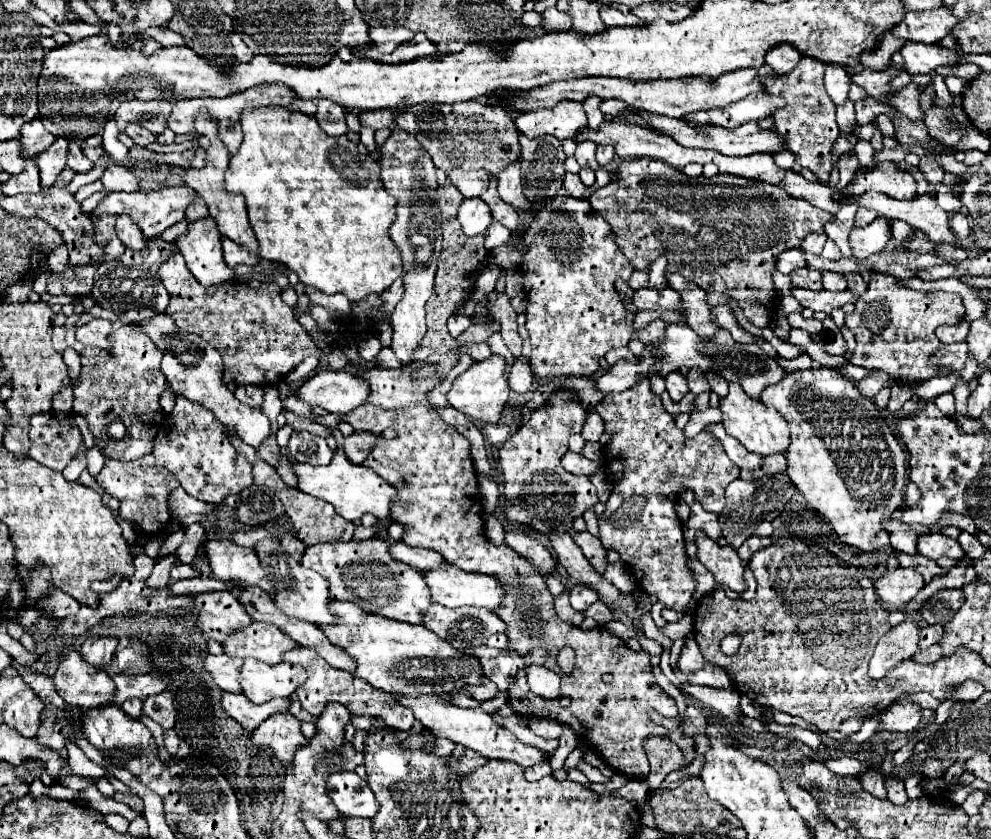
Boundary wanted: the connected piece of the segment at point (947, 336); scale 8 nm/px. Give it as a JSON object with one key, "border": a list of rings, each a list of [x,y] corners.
{"border":[[[960,321],[956,325],[940,325],[936,329],[936,337],[942,341],[942,343],[960,343],[960,341],[966,341],[966,333],[968,333],[968,321]]]}

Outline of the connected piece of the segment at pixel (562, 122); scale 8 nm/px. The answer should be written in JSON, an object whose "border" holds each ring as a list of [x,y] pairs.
{"border":[[[562,101],[554,109],[536,109],[530,113],[518,113],[512,117],[520,133],[526,137],[538,137],[538,135],[554,135],[558,139],[570,139],[578,129],[584,129],[586,113],[582,109],[582,103],[576,101]]]}

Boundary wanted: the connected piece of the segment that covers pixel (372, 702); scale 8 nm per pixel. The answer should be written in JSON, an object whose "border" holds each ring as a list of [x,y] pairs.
{"border":[[[296,647],[292,651],[286,651],[282,655],[284,661],[292,661],[292,663],[298,663],[306,669],[308,673],[308,679],[296,689],[296,695],[302,703],[302,707],[312,713],[312,715],[318,715],[324,711],[324,707],[332,701],[336,703],[342,703],[352,715],[370,715],[370,717],[382,717],[390,727],[398,729],[398,731],[408,731],[414,723],[414,715],[410,709],[398,705],[394,701],[394,695],[388,695],[388,693],[382,693],[378,689],[370,689],[366,685],[366,681],[358,681],[356,677],[352,677],[348,671],[342,671],[342,669],[336,669],[332,665],[328,665],[318,653],[314,653],[312,649],[306,649],[306,647]]]}

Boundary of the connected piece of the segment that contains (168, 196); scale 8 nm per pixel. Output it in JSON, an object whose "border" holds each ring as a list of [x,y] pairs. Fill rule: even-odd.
{"border":[[[186,185],[162,187],[156,191],[140,191],[140,193],[108,193],[98,203],[98,207],[92,211],[92,219],[102,217],[102,215],[128,215],[128,217],[132,217],[134,225],[142,231],[144,239],[152,239],[152,237],[158,237],[164,229],[168,229],[174,223],[178,223],[180,219],[184,219],[184,211],[194,201],[194,197],[196,197],[196,193]]]}

